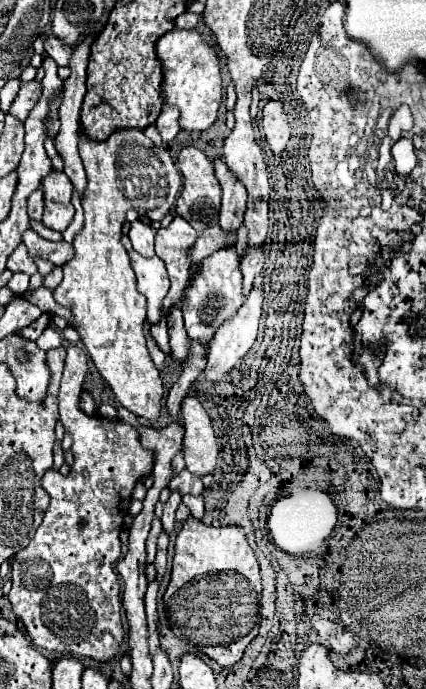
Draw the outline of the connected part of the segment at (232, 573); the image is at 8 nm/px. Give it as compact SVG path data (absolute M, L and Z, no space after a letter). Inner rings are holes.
M189 516L175 540L173 572L163 594L171 632L195 644L201 654L213 658L217 664L233 666L241 660L251 636L257 636L261 620L259 598L259 564L247 544L243 528L213 528Z

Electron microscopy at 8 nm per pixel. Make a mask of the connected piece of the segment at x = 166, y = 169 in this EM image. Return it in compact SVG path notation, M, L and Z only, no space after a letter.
M137 128L117 130L105 142L95 142L81 136L79 154L87 172L87 190L83 196L85 226L73 240L75 256L63 266L65 276L63 282L55 288L53 296L55 300L59 300L59 304L67 306L75 314L75 328L81 334L81 340L89 350L93 364L107 380L107 384L113 388L115 398L137 416L157 418L161 412L163 382L145 346L143 322L147 314L147 300L137 292L137 282L133 276L129 254L121 244L121 226L125 222L125 214L131 208L135 208L139 214L147 214L151 221L160 222L167 212L171 212L175 204L177 192L181 190L181 174L175 168L169 152L165 148L155 148L153 142Z

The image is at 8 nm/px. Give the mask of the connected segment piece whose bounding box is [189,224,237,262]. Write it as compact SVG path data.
M211 224L203 232L199 232L195 244L189 248L189 258L193 262L199 262L199 260L211 256L215 250L232 247L235 242L237 242L235 232L225 234L218 224Z

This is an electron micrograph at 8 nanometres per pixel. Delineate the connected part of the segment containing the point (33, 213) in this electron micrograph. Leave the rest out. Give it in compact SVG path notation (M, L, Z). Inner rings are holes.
M37 188L29 198L27 198L27 212L31 220L41 220L43 214L43 192Z

